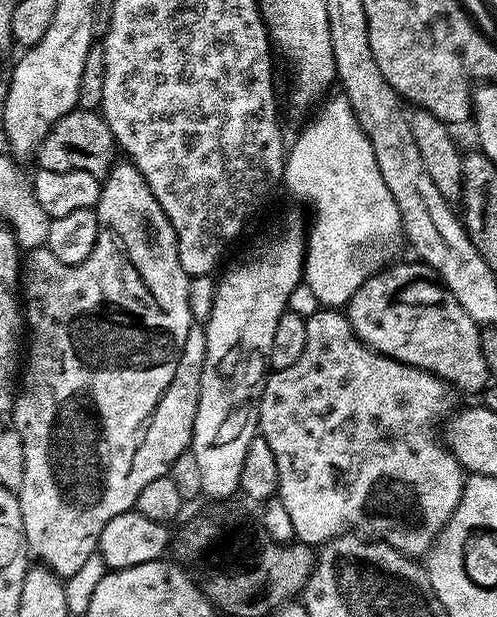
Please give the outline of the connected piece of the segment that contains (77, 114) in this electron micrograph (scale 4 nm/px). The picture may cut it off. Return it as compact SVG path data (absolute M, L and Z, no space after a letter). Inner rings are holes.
M76 107L75 111L65 114L51 127L47 137L39 144L37 159L38 167L42 170L54 172L85 170L89 174L103 178L117 160L115 135L109 130L107 121L98 111Z

